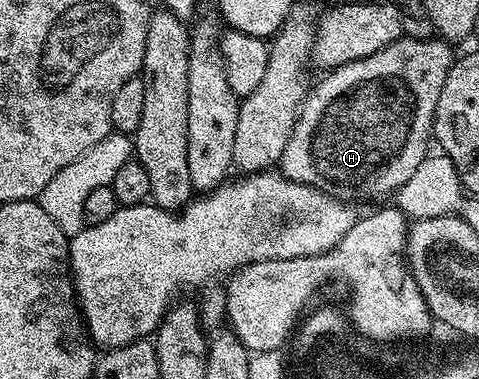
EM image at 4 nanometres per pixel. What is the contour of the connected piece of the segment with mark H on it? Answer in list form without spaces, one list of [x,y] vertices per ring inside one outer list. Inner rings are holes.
[[[402,36],[399,40],[395,40],[395,44],[383,48],[379,52],[371,52],[371,56],[363,56],[363,60],[348,62],[328,71],[324,75],[325,79],[318,86],[316,83],[310,89],[309,95],[305,97],[305,103],[301,106],[295,128],[287,140],[287,148],[283,148],[283,156],[279,163],[280,173],[299,184],[314,186],[323,192],[334,194],[337,198],[346,200],[357,200],[353,198],[385,198],[388,194],[390,197],[400,186],[407,184],[407,180],[415,172],[415,168],[419,168],[419,164],[423,164],[423,160],[430,153],[429,142],[431,146],[435,108],[439,104],[439,92],[443,92],[443,84],[447,80],[447,72],[453,67],[455,61],[453,50],[454,47],[450,43],[437,36],[427,40],[415,40],[414,38]]]

